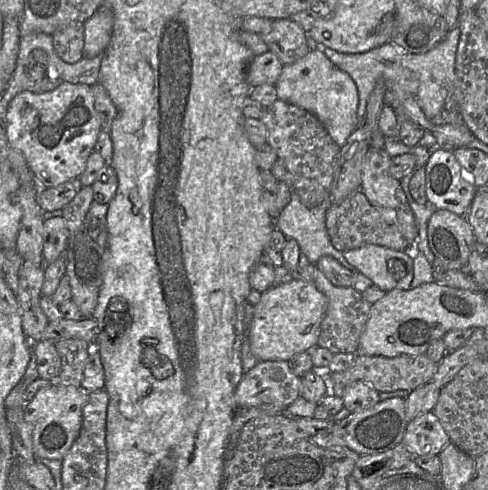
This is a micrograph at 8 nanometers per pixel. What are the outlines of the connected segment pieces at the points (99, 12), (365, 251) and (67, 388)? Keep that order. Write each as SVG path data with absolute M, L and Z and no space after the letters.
M103 3L84 22L84 48L85 58L94 58L103 54L107 48L113 28L113 13Z
M365 245L342 252L347 262L381 290L408 290L414 260L405 252L380 245Z
M56 381L39 389L25 407L25 420L32 432L33 451L37 458L62 460L78 437L82 427L82 410L89 392L81 386Z

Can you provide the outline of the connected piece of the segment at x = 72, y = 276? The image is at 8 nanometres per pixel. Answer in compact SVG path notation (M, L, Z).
M82 186L71 202L63 208L63 218L68 229L68 242L65 252L66 274L69 277L71 299L78 306L82 317L92 317L97 306L104 275L105 248L99 246L89 235L85 224L85 218L93 200L92 186Z

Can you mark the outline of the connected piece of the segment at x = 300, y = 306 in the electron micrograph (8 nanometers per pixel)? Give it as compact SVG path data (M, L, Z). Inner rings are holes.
M299 276L261 292L260 301L254 306L249 331L252 354L257 361L290 361L300 352L311 351L317 346L321 321L327 307L327 298L316 287L314 281L306 281Z

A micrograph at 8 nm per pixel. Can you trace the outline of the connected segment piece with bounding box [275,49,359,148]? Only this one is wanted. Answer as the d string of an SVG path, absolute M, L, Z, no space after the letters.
M320 49L309 50L296 62L283 65L275 88L278 99L314 114L340 148L359 125L359 95L355 82L346 72L336 67Z

